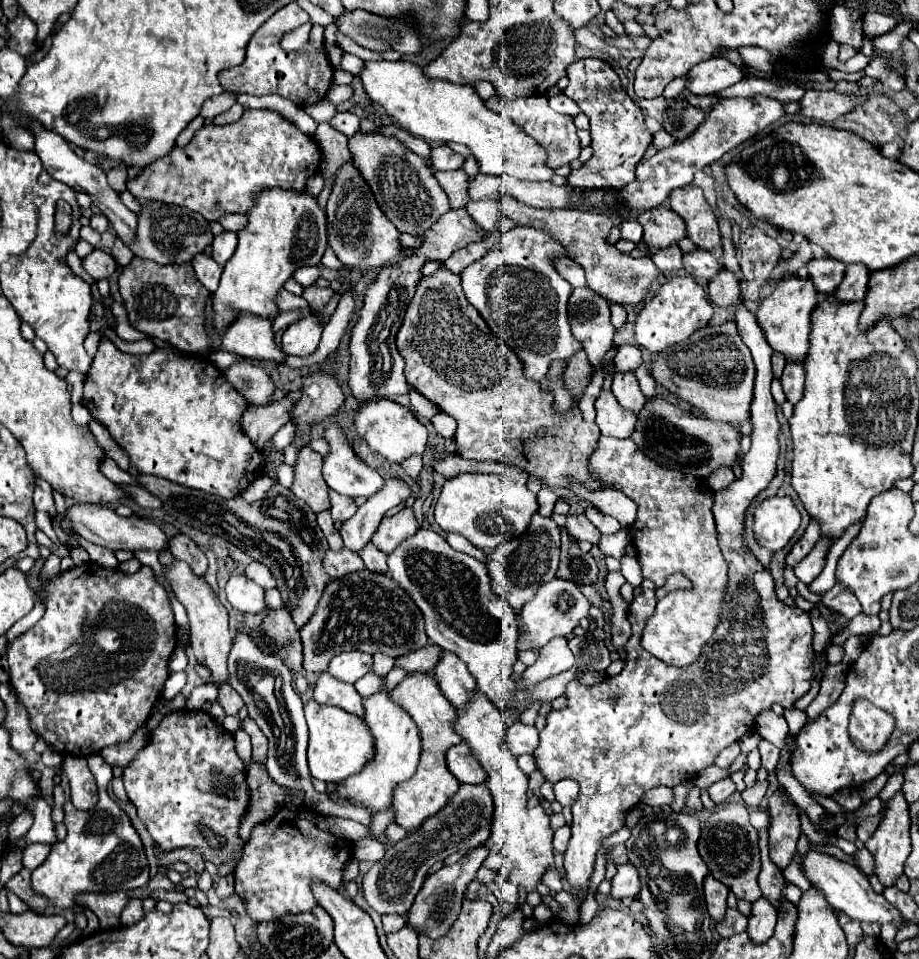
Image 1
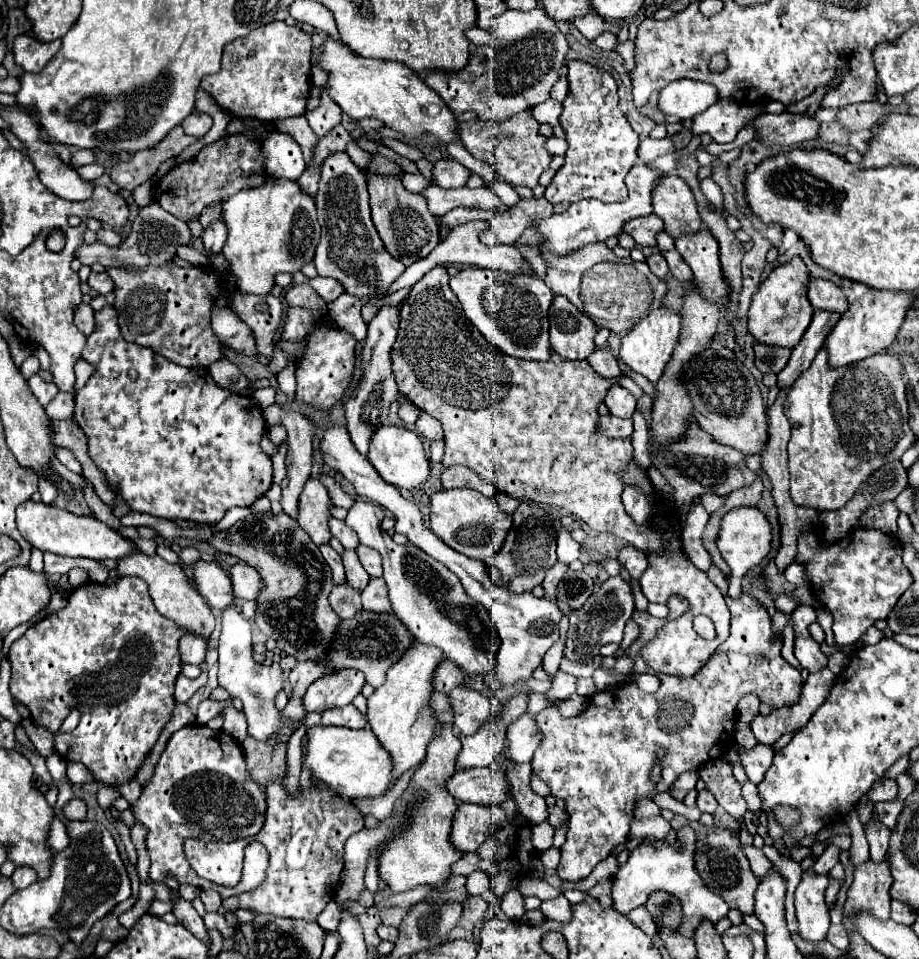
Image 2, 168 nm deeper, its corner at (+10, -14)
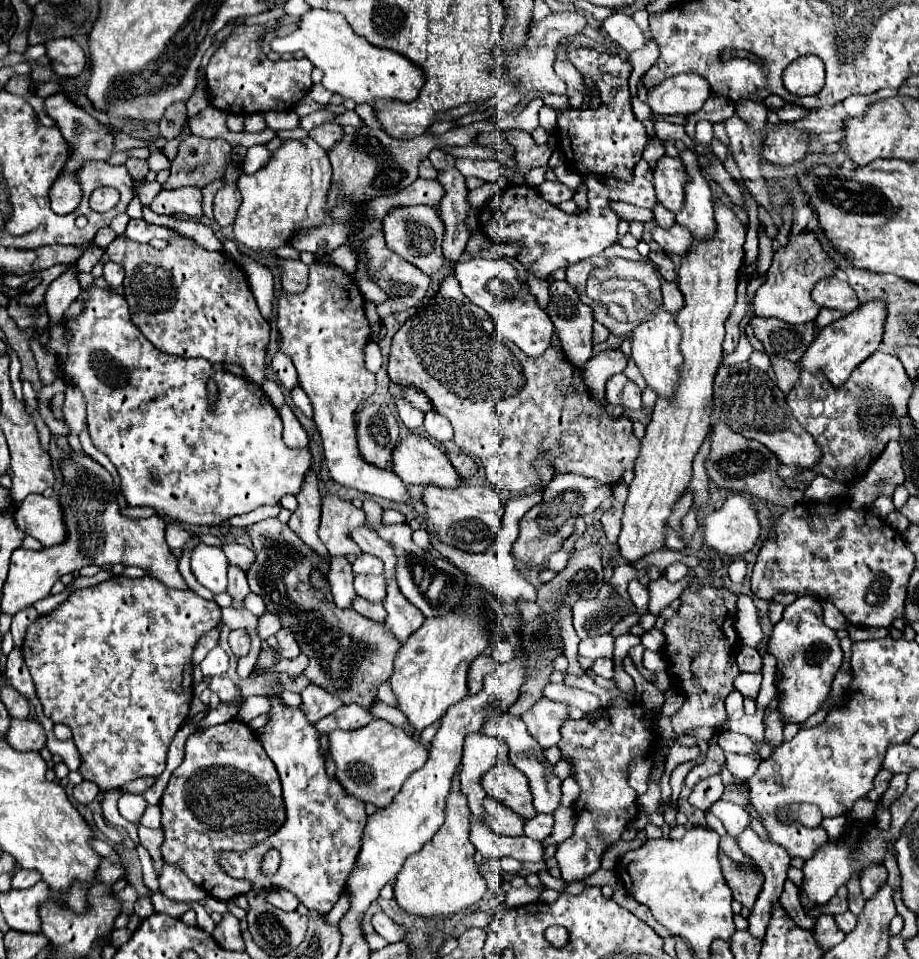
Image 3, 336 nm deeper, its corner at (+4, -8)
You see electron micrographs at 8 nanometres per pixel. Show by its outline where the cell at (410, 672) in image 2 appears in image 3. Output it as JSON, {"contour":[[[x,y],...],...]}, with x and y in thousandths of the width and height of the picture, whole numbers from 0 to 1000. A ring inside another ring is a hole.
{"contour":[[[519,611],[508,613],[506,632],[499,638],[491,638],[484,644],[465,644],[454,659],[434,676],[430,684],[430,697],[423,707],[425,719],[432,728],[432,738],[443,747],[445,759],[452,763],[462,761],[484,747],[484,740],[508,726],[508,694],[510,688],[526,682],[532,672],[526,632],[543,636],[530,619]]]}

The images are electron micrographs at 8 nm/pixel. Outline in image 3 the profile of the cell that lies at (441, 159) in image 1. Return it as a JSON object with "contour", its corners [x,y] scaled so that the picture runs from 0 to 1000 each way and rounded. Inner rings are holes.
{"contour":[[[497,165],[495,173],[506,186],[508,184],[517,184],[517,186],[523,186],[528,190],[539,190],[543,184],[550,184],[552,188],[556,188],[556,184],[558,184],[558,177],[550,177],[541,167]]]}

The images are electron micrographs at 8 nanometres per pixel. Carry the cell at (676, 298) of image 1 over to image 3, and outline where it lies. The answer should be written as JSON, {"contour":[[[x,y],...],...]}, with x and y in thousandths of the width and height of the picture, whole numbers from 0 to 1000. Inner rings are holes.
{"contour":[[[717,323],[717,327],[711,334],[695,338],[687,346],[687,367],[689,367],[687,375],[691,375],[700,394],[717,413],[730,413],[732,403],[737,400],[739,380],[741,380],[739,357],[741,357],[741,344],[734,336],[734,330],[726,323]]]}

